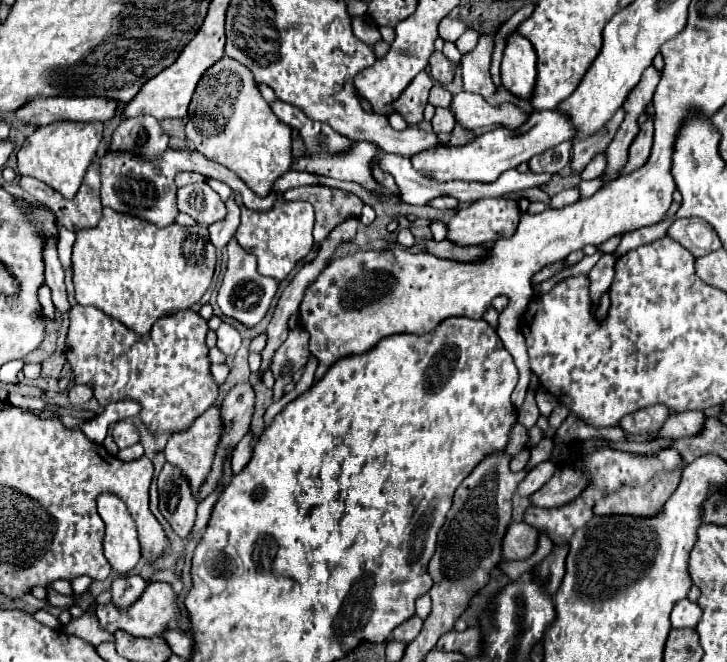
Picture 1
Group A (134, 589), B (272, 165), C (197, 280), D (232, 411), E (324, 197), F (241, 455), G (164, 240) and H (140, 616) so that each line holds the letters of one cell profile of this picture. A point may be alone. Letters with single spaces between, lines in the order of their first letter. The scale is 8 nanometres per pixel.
A
B
C G
D
E
F
H

